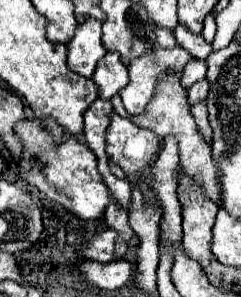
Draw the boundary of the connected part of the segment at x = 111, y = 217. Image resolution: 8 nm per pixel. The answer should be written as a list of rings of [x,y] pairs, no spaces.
[[[114,202],[107,206],[105,211],[107,226],[114,228],[117,233],[117,240],[115,243],[115,258],[122,258],[129,249],[129,241],[136,237],[136,233],[130,228],[128,224],[128,209],[119,208]]]

